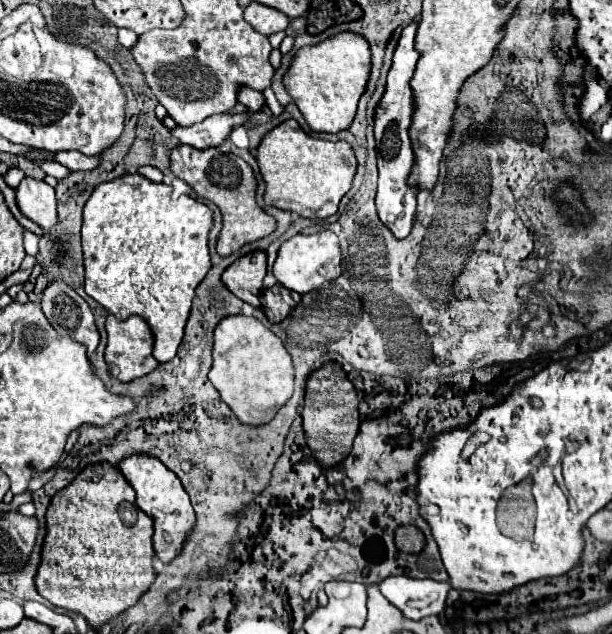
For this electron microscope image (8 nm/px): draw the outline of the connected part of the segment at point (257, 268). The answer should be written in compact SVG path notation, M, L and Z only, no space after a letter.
M253 250L237 258L221 276L223 284L243 302L261 306L263 276L267 270L267 258L263 250Z

